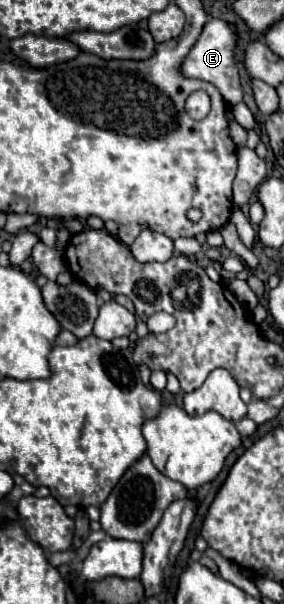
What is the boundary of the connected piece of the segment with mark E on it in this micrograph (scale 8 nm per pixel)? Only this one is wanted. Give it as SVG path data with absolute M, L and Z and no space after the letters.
M213 18L203 26L203 32L199 34L197 42L193 44L193 48L189 50L189 54L183 58L181 64L181 74L187 78L197 78L197 80L205 80L211 82L221 96L225 98L225 102L229 106L235 106L243 100L243 92L241 92L241 84L239 84L239 70L233 62L233 48L235 48L235 28L231 24L227 24L225 20Z

